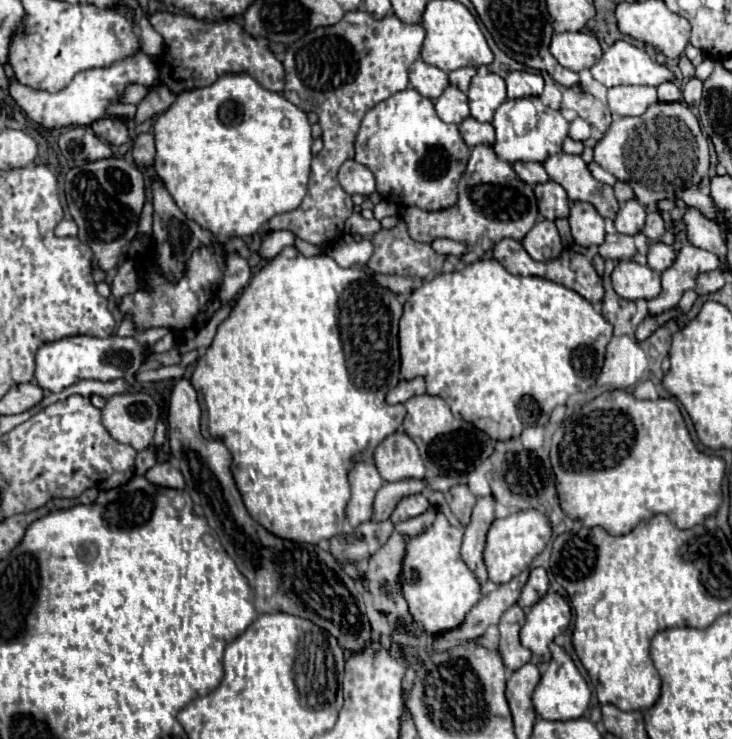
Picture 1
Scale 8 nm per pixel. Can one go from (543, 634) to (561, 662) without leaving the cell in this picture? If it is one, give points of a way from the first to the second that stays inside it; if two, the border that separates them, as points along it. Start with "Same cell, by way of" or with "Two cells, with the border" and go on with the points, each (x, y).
Two cells, with the border (547, 663), (551, 660), (551, 652), (549, 649), (549, 645), (553, 641), (556, 641)

